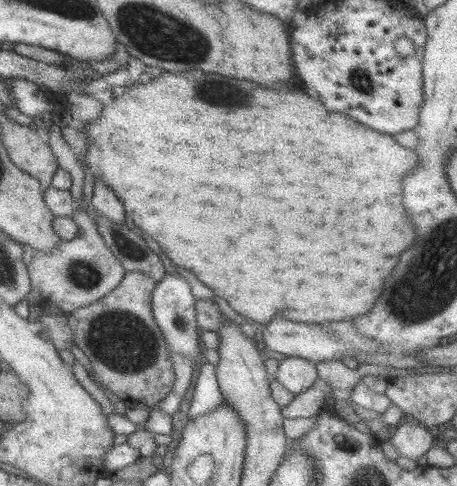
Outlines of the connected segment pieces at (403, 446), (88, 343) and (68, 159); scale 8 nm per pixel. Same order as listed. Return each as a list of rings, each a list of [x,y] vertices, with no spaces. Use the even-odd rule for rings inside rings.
[[[404,415],[390,442],[397,448],[399,456],[405,456],[417,462],[433,447],[434,438],[425,425],[420,424],[410,415]]]
[[[126,272],[120,284],[106,296],[92,305],[86,305],[67,314],[67,325],[72,329],[75,345],[88,356],[101,383],[128,405],[142,402],[150,408],[156,407],[173,390],[176,380],[170,359],[171,348],[153,313],[152,297],[156,283],[146,273]]]
[[[44,113],[41,119],[49,126],[51,132],[51,138],[49,141],[49,148],[57,159],[57,163],[62,170],[66,170],[72,178],[73,184],[69,192],[73,200],[82,200],[82,188],[84,186],[84,180],[86,174],[82,168],[82,165],[77,160],[72,148],[62,139],[60,135],[61,127],[55,125],[52,121],[52,115],[50,113]]]

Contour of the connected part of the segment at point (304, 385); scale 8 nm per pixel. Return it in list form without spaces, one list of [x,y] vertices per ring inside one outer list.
[[[286,357],[278,365],[276,379],[295,396],[310,388],[318,378],[316,365],[300,357]]]

